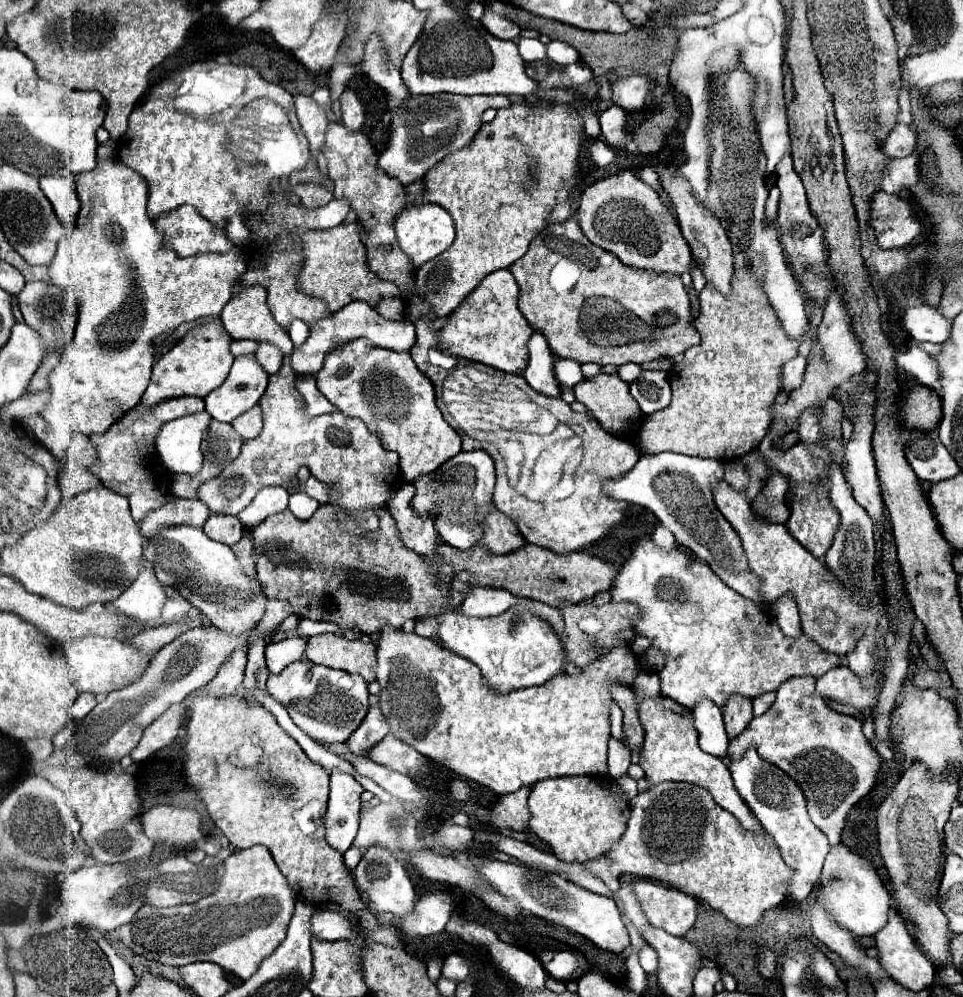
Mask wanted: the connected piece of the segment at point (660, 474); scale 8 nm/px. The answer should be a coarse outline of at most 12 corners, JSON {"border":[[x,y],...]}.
{"border":[[642,454],[602,482],[654,512],[676,542],[762,606],[738,534],[710,486],[720,460]]}

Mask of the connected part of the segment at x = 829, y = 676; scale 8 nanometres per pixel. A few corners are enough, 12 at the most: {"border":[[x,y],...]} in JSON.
{"border":[[838,666],[816,680],[828,702],[854,710],[876,706],[880,688],[862,688],[848,666]]}

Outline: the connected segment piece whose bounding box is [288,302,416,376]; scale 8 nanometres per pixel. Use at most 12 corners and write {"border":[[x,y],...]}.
{"border":[[350,302],[310,328],[288,360],[314,376],[326,350],[368,338],[408,352],[414,324],[392,322],[366,302]]}

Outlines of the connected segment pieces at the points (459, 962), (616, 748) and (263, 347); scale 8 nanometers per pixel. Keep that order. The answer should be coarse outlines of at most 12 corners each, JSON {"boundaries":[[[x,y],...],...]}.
{"boundaries":[[[458,954],[442,962],[442,976],[448,980],[466,980],[470,966]],[[620,740],[608,744],[608,774],[618,780],[630,766]],[[258,344],[260,364],[274,374],[282,366],[282,352],[274,344]]]}

